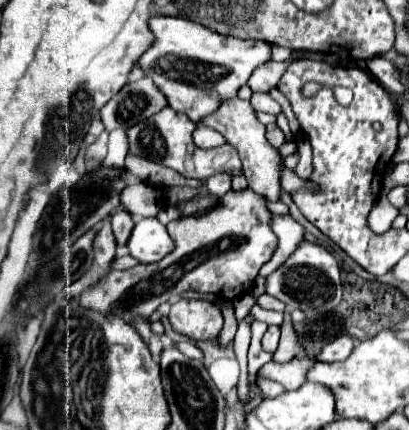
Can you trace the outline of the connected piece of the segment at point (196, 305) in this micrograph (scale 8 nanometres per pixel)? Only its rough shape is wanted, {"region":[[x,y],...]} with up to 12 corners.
{"region":[[181,297],[171,327],[209,341],[223,327],[221,309],[207,299]]}

